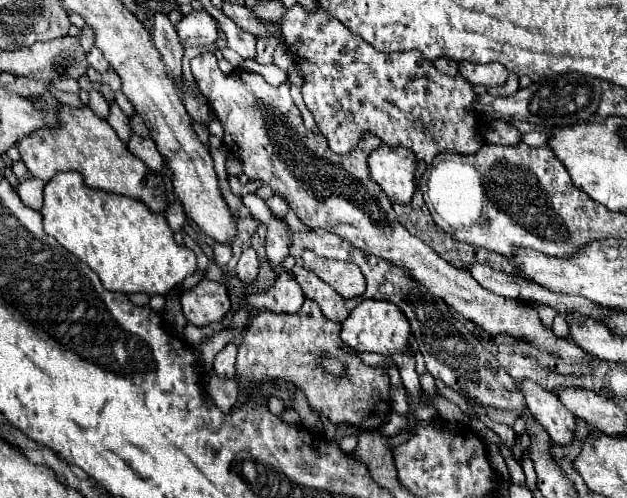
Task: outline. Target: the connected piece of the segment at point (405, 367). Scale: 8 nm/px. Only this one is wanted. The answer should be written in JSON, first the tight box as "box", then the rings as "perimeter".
{"box":[340,299,420,397],"perimeter":[[[364,299],[362,303],[358,303],[358,307],[354,307],[340,325],[340,339],[348,347],[352,347],[356,351],[374,351],[374,353],[382,353],[382,355],[388,353],[398,363],[406,391],[412,397],[418,397],[420,383],[418,383],[418,375],[414,371],[414,357],[404,355],[406,347],[408,347],[408,335],[410,335],[410,323],[406,323],[406,317],[402,315],[402,311],[398,311],[398,307],[394,307],[394,303],[376,301],[376,299]]]}

